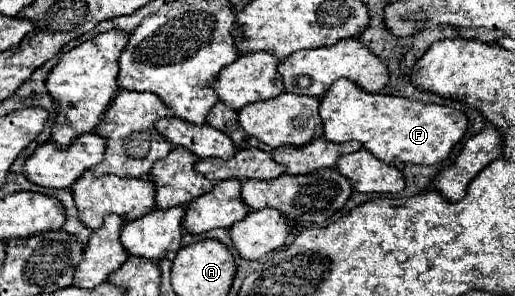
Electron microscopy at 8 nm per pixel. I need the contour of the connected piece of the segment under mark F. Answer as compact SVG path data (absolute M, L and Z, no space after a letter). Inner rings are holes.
M350 79L334 81L320 99L318 113L324 125L324 139L332 143L358 141L366 151L388 165L440 163L450 155L452 147L468 129L466 115L452 107L410 101L384 93L366 93Z

